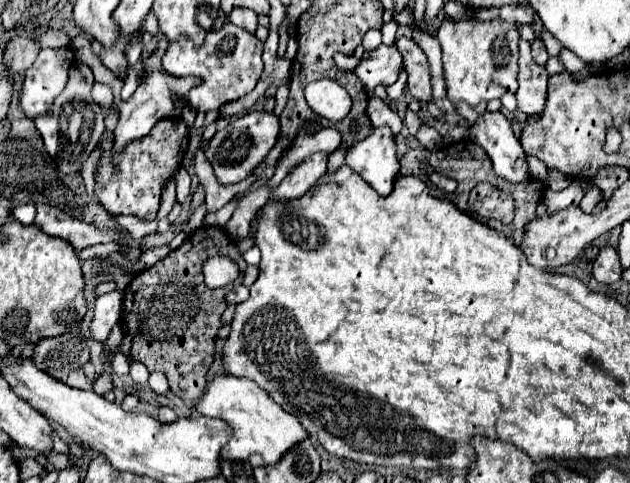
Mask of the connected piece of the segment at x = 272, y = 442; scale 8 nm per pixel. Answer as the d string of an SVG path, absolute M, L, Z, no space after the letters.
M215 375L205 395L199 397L195 403L195 409L203 417L213 417L225 421L233 435L223 445L221 457L223 459L237 459L237 461L249 461L253 467L267 467L275 465L285 451L289 451L295 443L307 439L307 431L301 427L301 423L285 413L269 395L263 391L255 381L245 377L233 377L233 375Z

